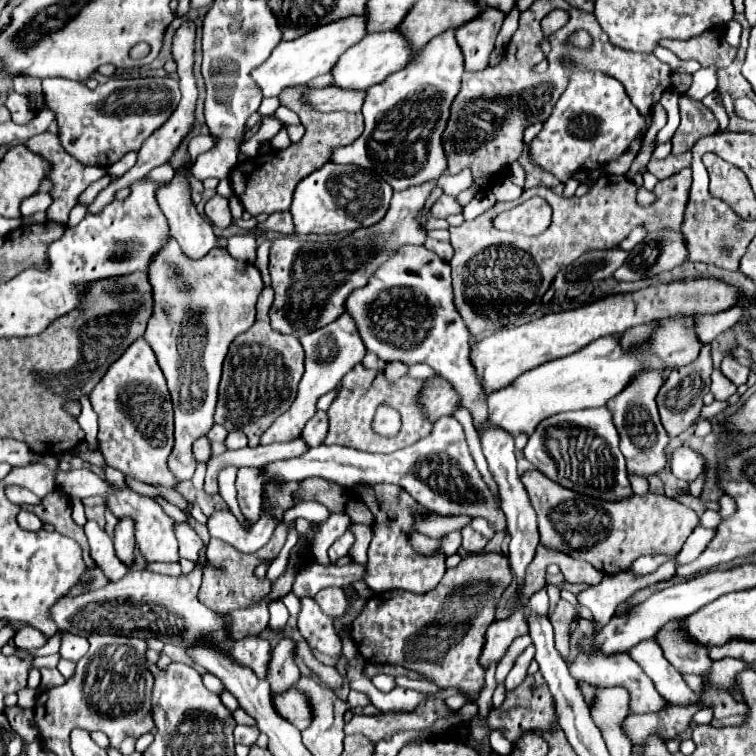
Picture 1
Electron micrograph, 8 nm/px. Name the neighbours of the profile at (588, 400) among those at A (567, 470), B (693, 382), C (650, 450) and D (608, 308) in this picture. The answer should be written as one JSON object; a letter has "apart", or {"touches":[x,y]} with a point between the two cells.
{"A":{"touches":[564,411]},"B":{"touches":[691,361]},"C":{"touches":[631,379]},"D":{"touches":[552,359]}}

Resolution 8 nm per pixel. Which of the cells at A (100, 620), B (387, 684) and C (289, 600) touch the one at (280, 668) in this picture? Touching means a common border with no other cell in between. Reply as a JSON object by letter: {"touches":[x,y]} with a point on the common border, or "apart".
{"A":{"touches":[267,664]},"B":"apart","C":"apart"}

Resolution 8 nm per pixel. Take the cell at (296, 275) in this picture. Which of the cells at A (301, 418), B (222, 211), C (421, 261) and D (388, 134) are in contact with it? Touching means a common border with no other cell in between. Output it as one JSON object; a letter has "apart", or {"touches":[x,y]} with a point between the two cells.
{"A":{"touches":[322,326]},"B":"apart","C":{"touches":[377,269]},"D":{"touches":[417,185]}}

